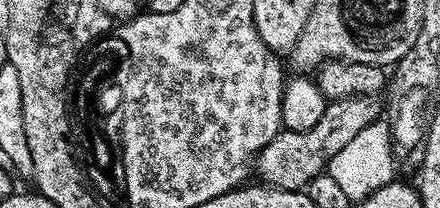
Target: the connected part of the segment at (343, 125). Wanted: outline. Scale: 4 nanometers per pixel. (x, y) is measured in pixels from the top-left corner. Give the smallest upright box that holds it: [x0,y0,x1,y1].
[256,95,384,191]

